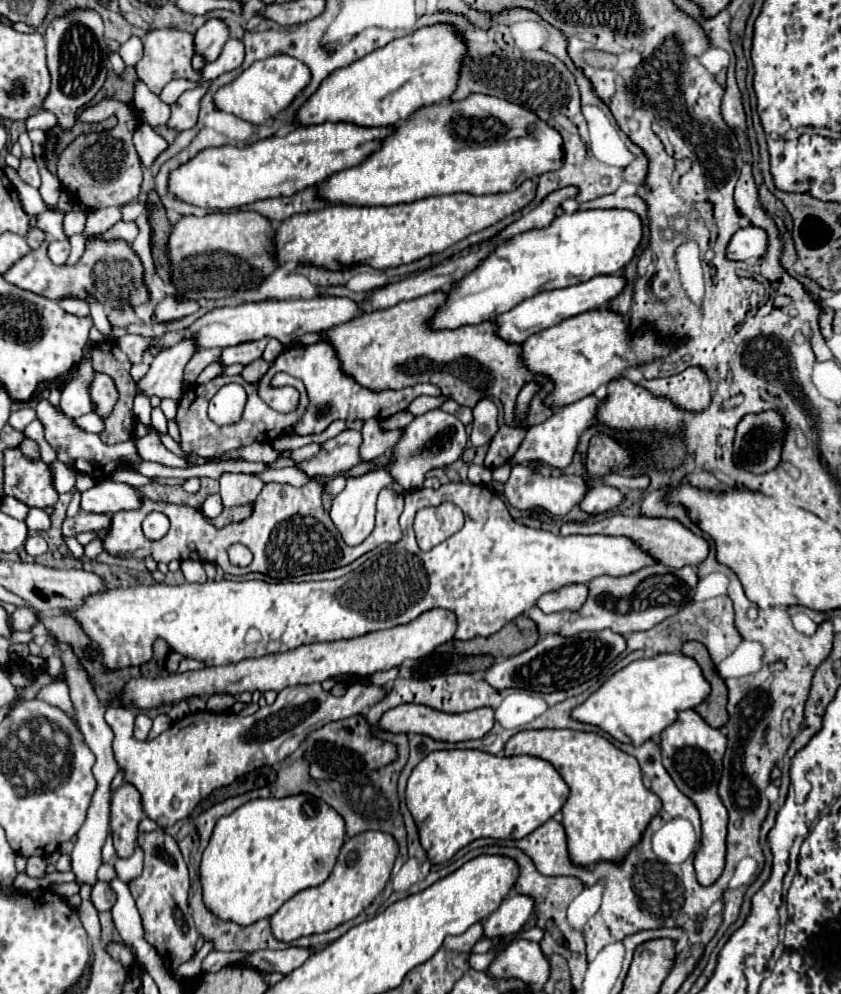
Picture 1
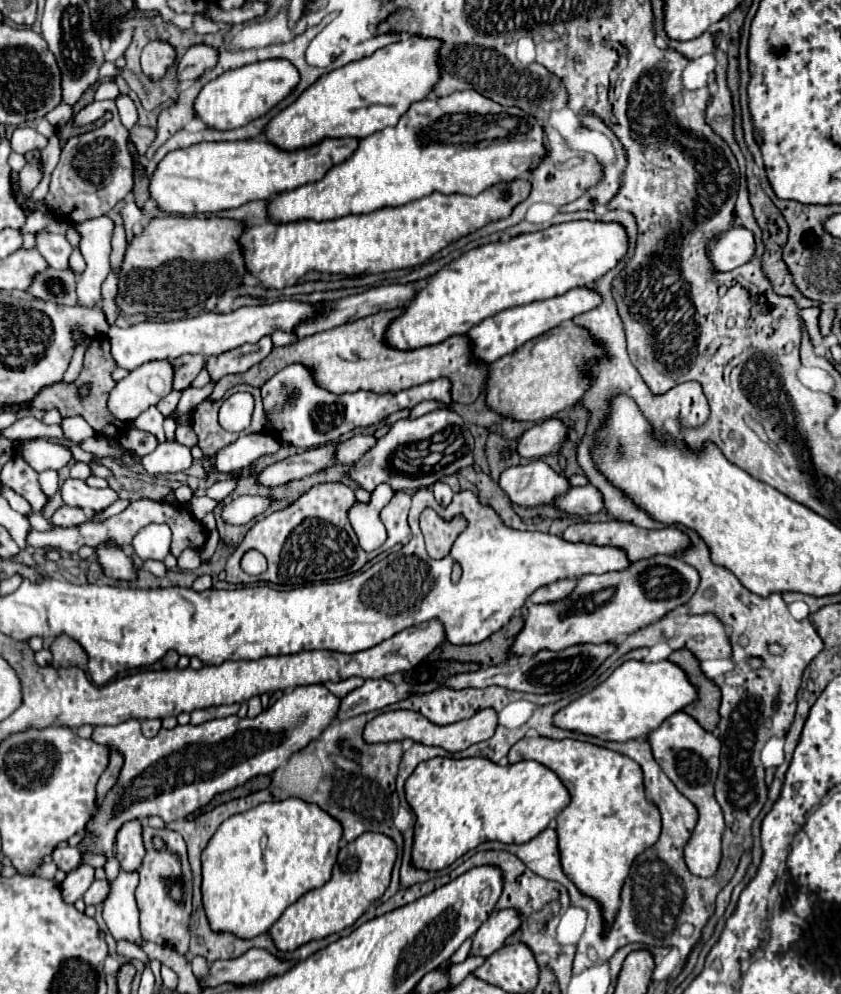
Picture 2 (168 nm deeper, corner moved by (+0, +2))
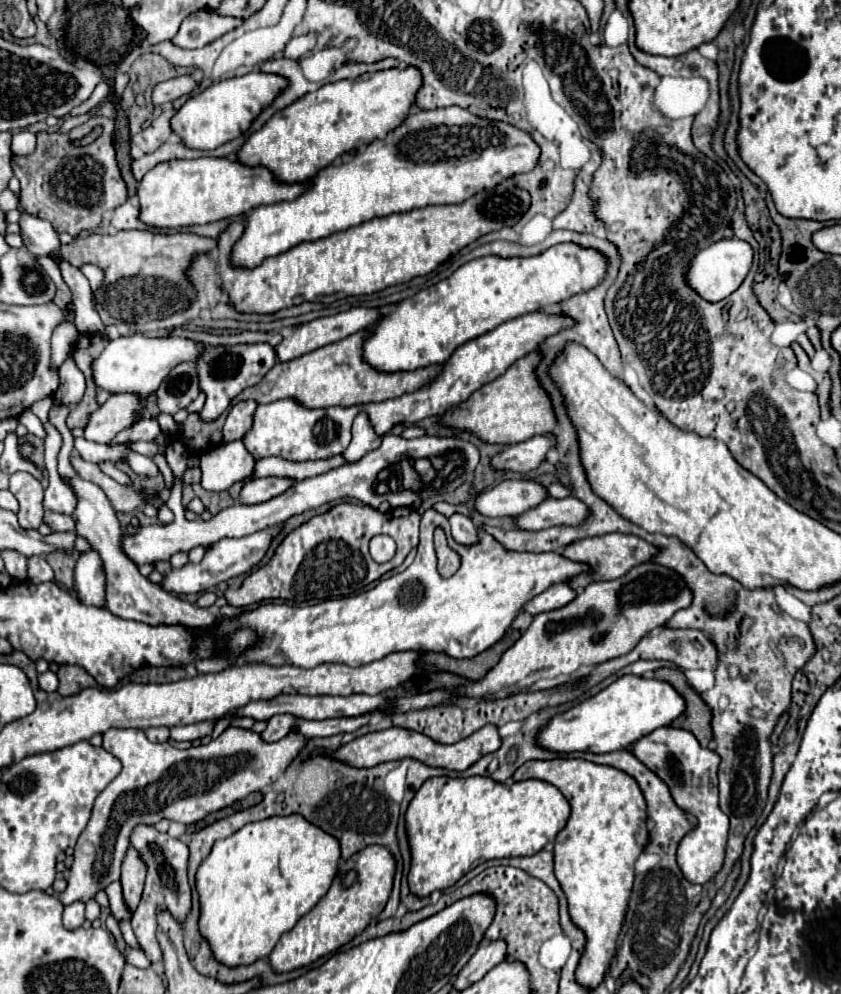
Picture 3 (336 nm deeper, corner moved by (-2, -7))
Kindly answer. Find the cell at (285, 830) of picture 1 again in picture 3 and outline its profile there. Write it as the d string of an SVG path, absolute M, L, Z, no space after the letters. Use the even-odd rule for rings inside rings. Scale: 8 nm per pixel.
M301 814L249 822L229 838L215 842L211 854L197 870L197 892L201 902L199 932L211 942L215 958L227 962L227 966L239 966L269 956L281 934L289 932L295 922L327 894L337 874L339 856L339 842L319 826L307 822Z

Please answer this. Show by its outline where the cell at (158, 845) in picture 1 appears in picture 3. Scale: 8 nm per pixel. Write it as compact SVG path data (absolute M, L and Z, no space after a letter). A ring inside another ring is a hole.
M137 826L131 834L131 846L137 848L143 856L143 860L147 862L147 880L145 880L145 890L141 896L141 902L137 906L137 910L133 912L131 918L131 926L133 932L145 952L145 956L155 964L161 962L161 946L155 938L155 930L157 930L157 914L159 912L171 912L171 916L183 924L185 918L191 912L191 888L187 882L187 858L189 858L189 848L177 840L171 838L169 834L161 834L157 832L153 826Z

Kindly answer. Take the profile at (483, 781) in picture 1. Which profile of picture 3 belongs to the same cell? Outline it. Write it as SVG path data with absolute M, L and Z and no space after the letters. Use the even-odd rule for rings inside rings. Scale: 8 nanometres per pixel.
M435 776L423 782L409 802L405 820L407 834L411 844L411 870L409 870L409 888L417 896L429 896L433 890L443 890L453 886L465 872L477 864L491 858L509 858L509 856L531 856L553 842L557 832L565 826L569 818L569 802L565 796L549 782L543 780L523 780L513 782L511 786L499 784L487 776L471 778L445 778Z

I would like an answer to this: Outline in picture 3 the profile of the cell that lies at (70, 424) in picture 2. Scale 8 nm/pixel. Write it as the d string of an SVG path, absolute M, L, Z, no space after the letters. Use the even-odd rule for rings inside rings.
M135 392L113 394L109 398L109 406L101 406L99 410L95 410L95 414L91 414L91 420L85 428L85 438L99 444L107 444L115 438L117 432L131 426L137 420L137 414L147 414L149 408L153 410L155 404L157 394L147 396L145 406L143 398Z

